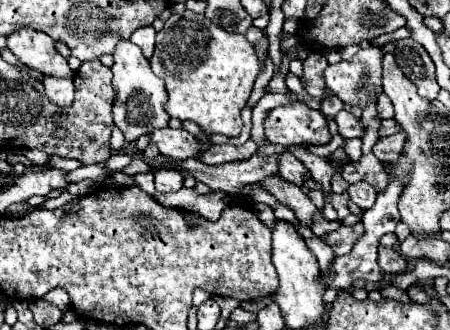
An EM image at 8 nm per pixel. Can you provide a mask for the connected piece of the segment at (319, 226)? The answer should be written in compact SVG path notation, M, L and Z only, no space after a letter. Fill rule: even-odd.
M316 213L316 215L314 215L314 223L312 223L312 233L314 233L316 237L320 237L320 235L324 235L324 233L336 231L340 225L342 225L342 221L326 221L326 217L324 217L322 213Z

